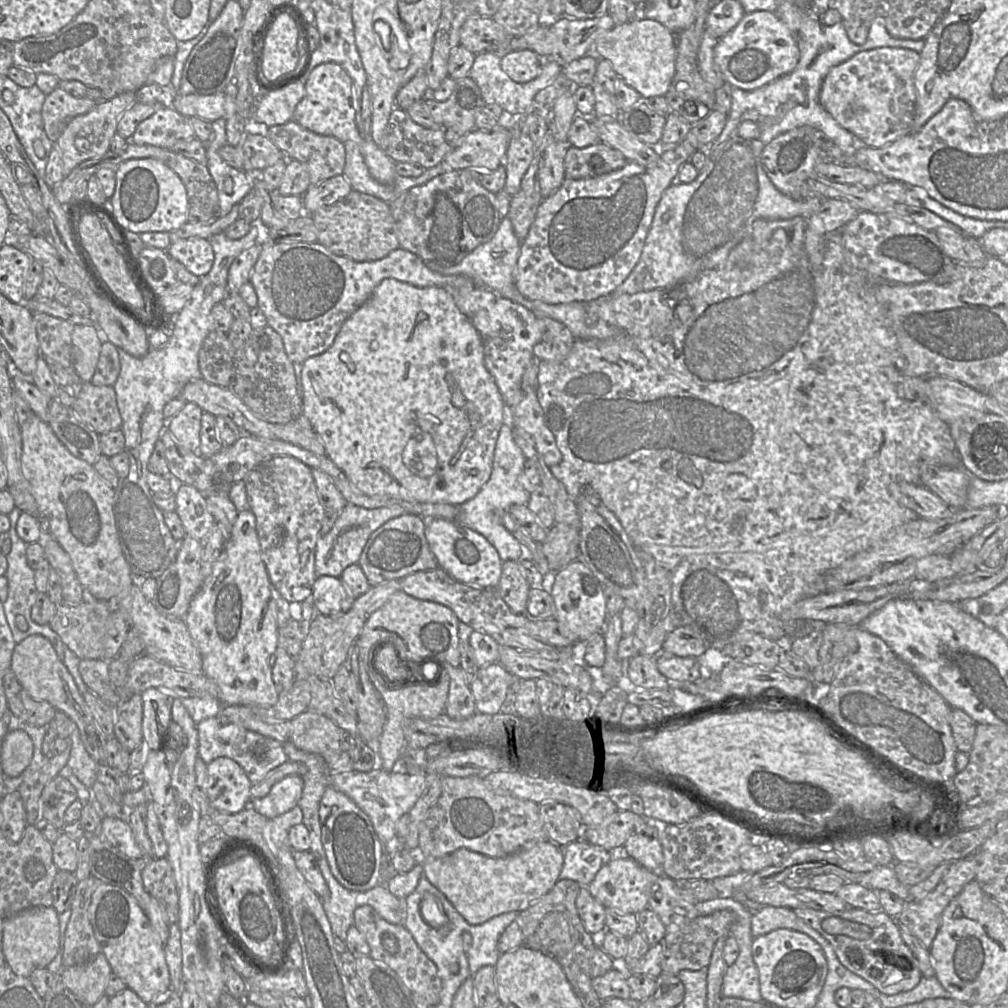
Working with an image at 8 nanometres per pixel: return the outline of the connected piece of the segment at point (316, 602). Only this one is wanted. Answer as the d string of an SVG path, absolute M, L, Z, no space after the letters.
M321 576L313 585L311 600L318 615L343 614L351 608L355 599L347 592L339 577Z

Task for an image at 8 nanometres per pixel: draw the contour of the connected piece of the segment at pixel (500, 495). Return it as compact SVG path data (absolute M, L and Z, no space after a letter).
M512 421L503 423L495 445L489 480L475 497L458 506L457 516L454 520L457 524L484 536L495 547L503 562L532 559L531 551L519 543L503 525L504 512L512 505L526 505L531 495L518 482L526 459L514 439L514 429L515 425Z

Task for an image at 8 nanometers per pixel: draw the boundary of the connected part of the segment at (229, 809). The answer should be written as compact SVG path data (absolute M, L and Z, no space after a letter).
M218 757L207 765L204 792L210 806L225 813L239 813L251 801L252 784L243 768L228 757Z

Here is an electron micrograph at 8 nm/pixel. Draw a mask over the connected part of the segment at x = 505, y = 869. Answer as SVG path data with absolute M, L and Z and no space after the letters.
M549 840L526 845L502 858L492 858L461 848L440 858L425 860L423 876L447 898L468 924L479 925L506 912L520 913L545 896L558 882L563 862L563 848Z

